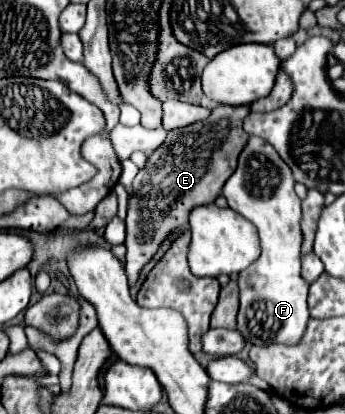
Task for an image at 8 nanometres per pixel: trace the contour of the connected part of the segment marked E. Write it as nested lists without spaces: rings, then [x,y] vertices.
[[[217,105],[211,115],[205,121],[197,121],[193,125],[187,125],[183,129],[173,129],[167,133],[167,139],[163,145],[159,145],[147,159],[145,167],[137,173],[133,181],[133,193],[127,207],[127,277],[129,285],[133,287],[139,279],[141,269],[155,257],[155,253],[161,249],[161,243],[175,231],[175,229],[187,229],[189,227],[189,213],[199,207],[213,203],[225,185],[225,181],[231,177],[231,173],[237,167],[239,151],[247,143],[247,133],[243,131],[243,119],[249,115],[249,107],[231,107],[231,105]]]

